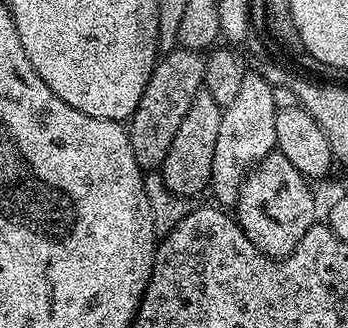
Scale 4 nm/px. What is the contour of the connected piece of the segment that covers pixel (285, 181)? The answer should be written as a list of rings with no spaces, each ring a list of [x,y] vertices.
[[[277,150],[269,153],[243,178],[239,191],[237,219],[243,232],[266,256],[282,258],[290,254],[305,238],[305,230],[316,223],[315,196],[311,193],[308,177],[299,173],[297,166]]]

